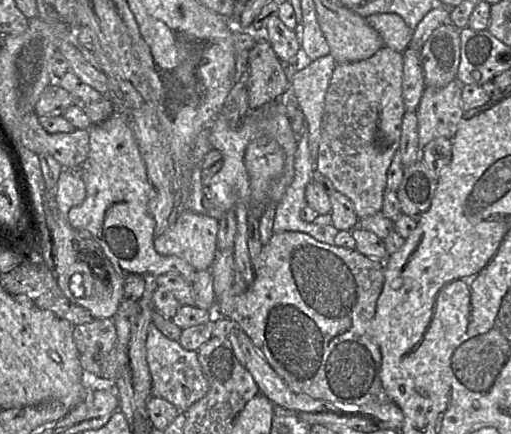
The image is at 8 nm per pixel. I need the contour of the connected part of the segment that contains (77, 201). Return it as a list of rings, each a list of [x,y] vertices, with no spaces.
[[[64,169],[57,182],[56,202],[60,212],[80,205],[86,197],[86,186],[79,169]]]

